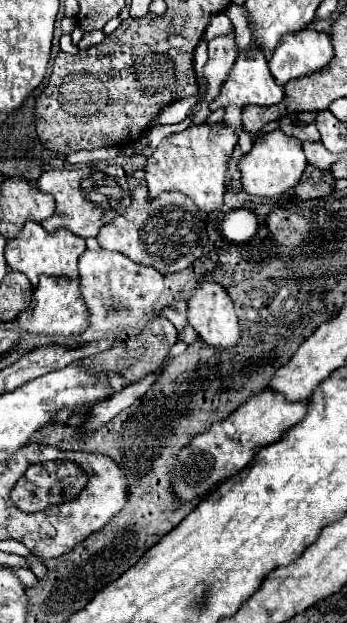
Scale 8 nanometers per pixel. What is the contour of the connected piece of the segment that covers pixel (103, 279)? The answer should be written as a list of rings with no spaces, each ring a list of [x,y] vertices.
[[[86,250],[80,256],[80,284],[82,296],[90,310],[90,326],[98,332],[118,332],[132,328],[144,320],[164,290],[164,276],[152,268],[130,262],[120,252],[110,250]]]

